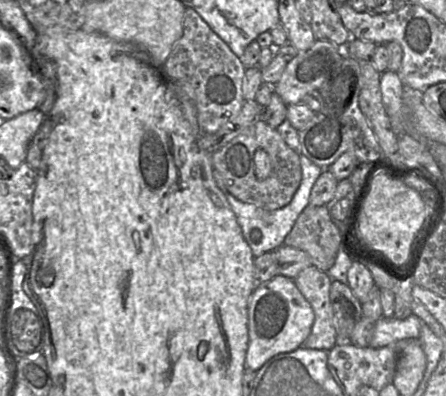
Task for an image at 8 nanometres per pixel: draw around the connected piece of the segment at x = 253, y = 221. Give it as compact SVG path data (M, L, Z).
M303 154L300 155L300 165L302 170L300 185L291 202L280 209L262 209L253 204L240 201L230 192L228 192L226 188L220 188L224 192L226 199L236 216L236 219L241 227L242 234L250 246L254 257L258 257L268 251L275 251L282 246L284 244L285 237L291 231L298 216L304 210L304 208L310 204L309 198L311 189L324 169L312 162Z

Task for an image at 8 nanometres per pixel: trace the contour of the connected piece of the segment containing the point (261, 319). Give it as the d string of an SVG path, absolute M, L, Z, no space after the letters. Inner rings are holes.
M277 274L272 279L256 285L248 307L248 349L245 358L245 370L258 371L270 358L279 353L292 352L303 346L314 323L314 311L297 288L294 279Z

